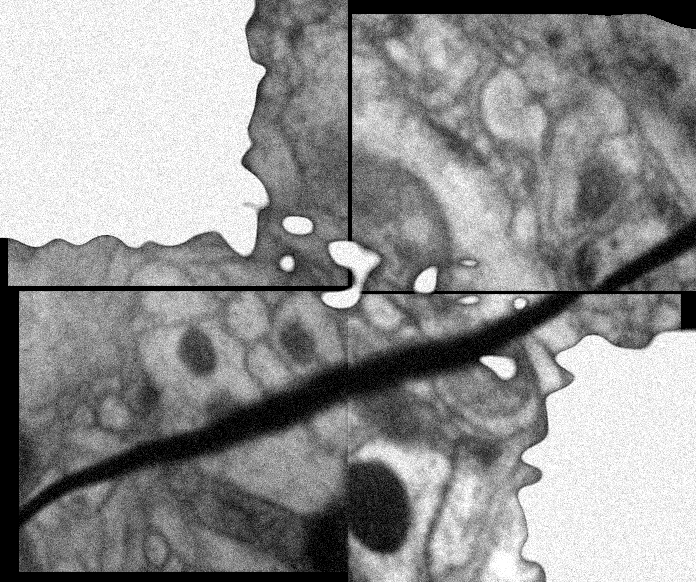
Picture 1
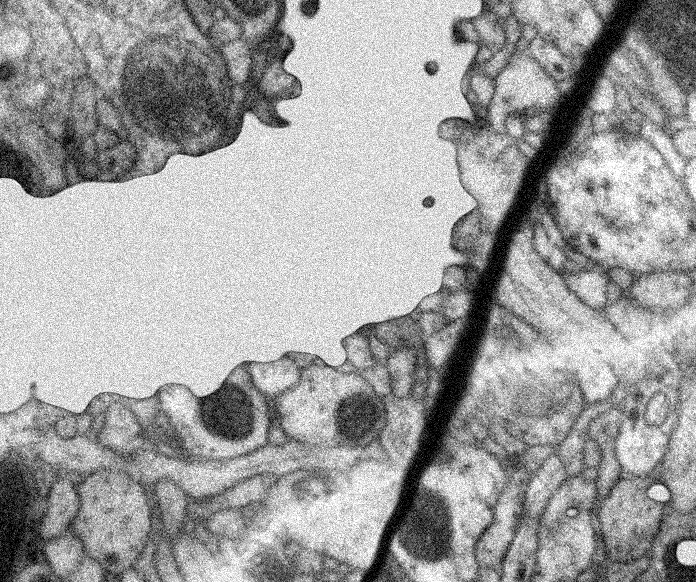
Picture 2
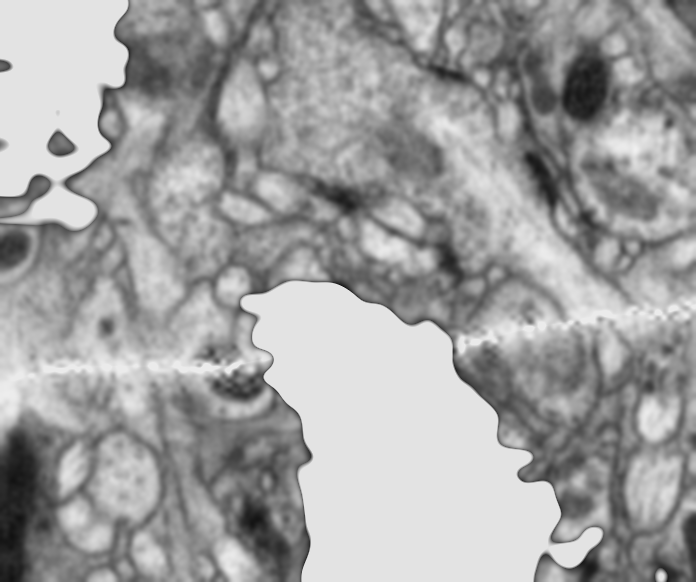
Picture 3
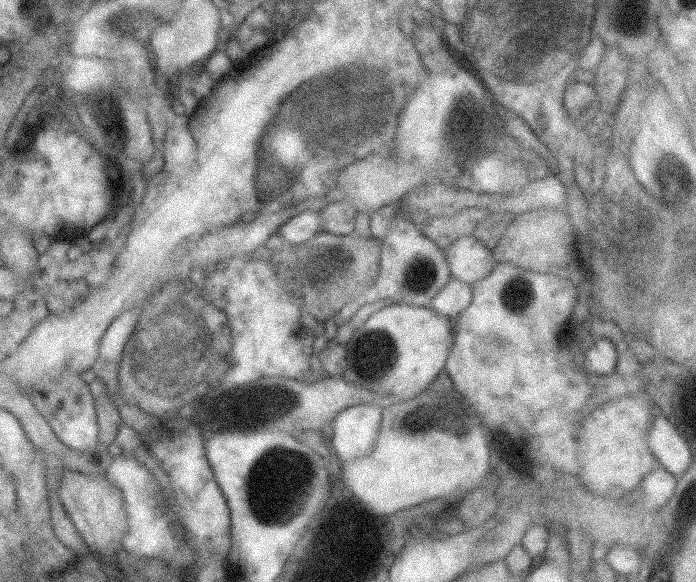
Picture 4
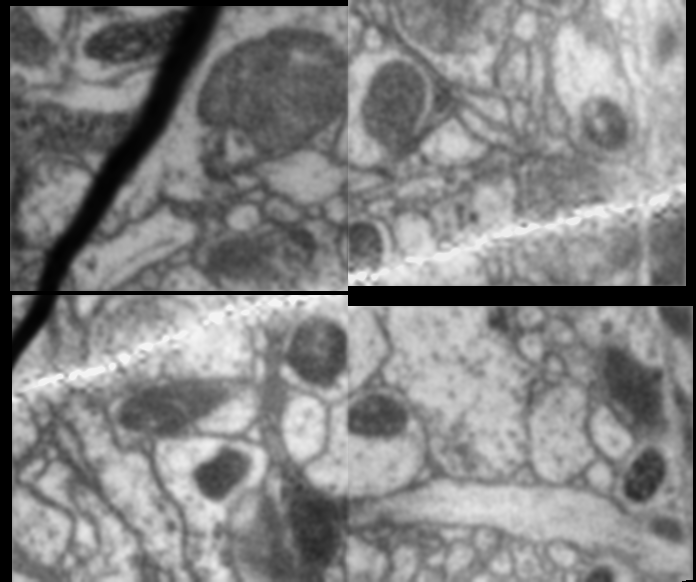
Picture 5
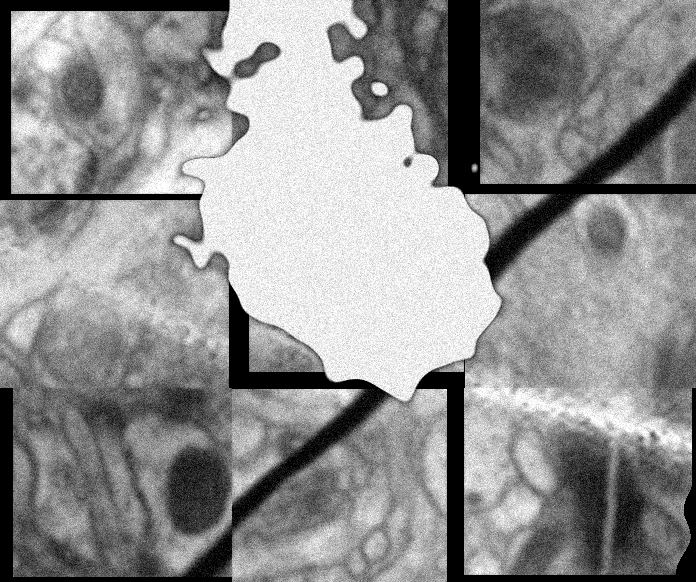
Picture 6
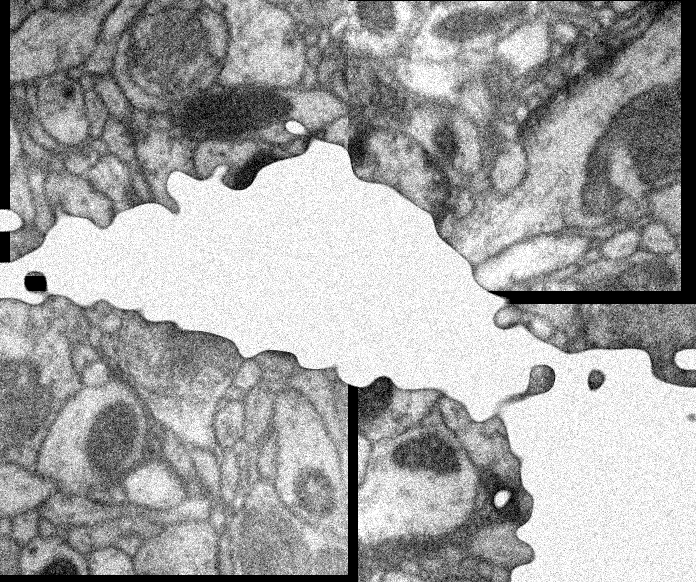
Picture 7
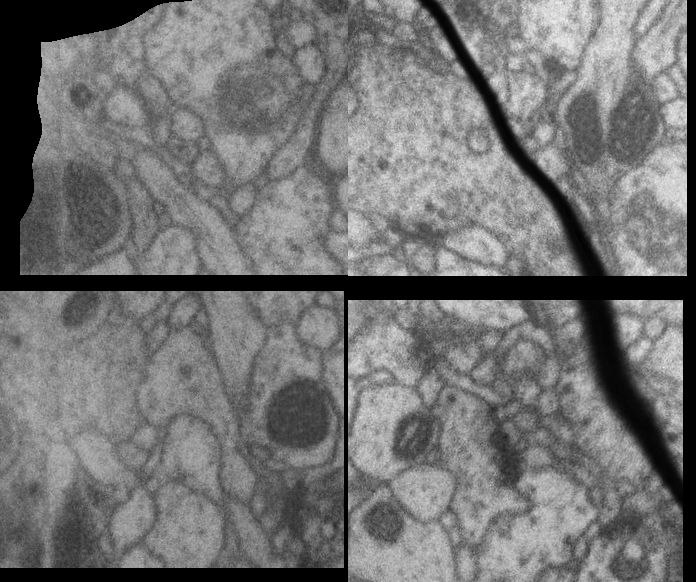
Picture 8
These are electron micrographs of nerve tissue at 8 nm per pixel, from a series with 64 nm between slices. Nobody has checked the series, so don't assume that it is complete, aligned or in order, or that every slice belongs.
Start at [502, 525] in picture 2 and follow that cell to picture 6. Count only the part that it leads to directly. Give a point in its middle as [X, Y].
[104, 422]

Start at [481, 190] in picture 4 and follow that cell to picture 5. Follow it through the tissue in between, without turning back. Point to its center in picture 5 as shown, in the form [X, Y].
[447, 145]

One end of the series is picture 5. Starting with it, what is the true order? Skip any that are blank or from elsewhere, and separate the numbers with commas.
5, 7, 4, 1, 6, 2, 3, 8

